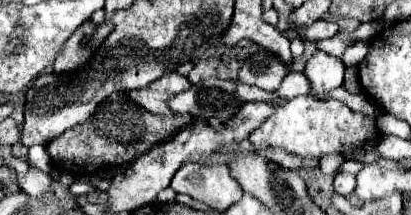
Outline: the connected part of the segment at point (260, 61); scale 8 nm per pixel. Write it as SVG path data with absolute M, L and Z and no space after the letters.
M258 52L252 54L240 68L238 80L250 86L258 86L266 92L274 92L284 76L288 74L288 66L282 64L278 58L274 58L268 52Z

